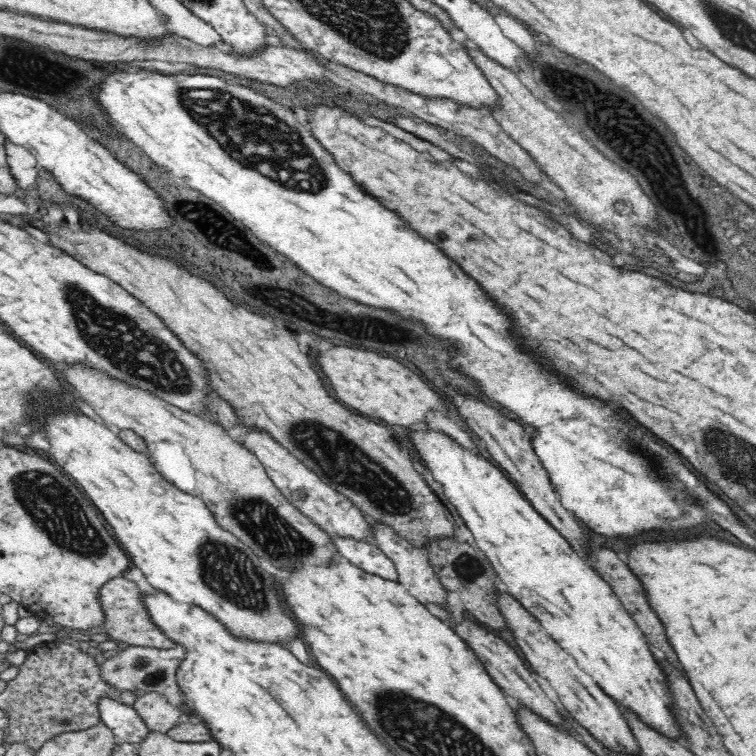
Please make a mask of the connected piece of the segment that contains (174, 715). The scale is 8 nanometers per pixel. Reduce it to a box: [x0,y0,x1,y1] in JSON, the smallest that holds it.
[133,693,184,733]

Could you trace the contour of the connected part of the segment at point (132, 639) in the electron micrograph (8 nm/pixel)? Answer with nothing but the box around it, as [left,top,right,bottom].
[98,576,174,649]

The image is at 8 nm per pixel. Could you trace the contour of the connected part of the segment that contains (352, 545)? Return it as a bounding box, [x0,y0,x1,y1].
[330,536,397,580]

